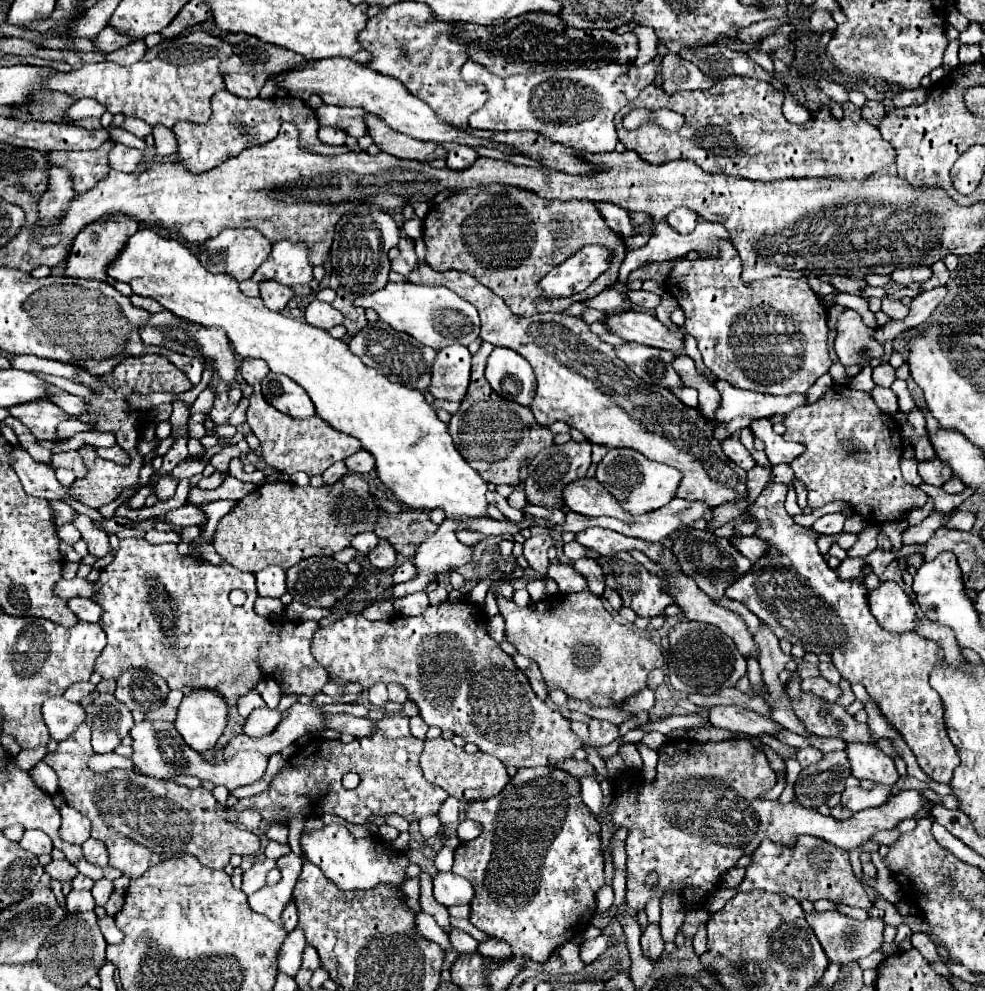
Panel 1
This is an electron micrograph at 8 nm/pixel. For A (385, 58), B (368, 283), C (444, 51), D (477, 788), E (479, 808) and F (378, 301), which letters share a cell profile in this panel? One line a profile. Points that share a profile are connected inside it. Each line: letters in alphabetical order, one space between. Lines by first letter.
A C
B
D
E
F

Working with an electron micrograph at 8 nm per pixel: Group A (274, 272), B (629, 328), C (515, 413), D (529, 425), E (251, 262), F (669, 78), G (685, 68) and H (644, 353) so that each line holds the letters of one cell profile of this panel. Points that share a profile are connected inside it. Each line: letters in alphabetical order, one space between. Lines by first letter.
A
B
C D
E
F G
H

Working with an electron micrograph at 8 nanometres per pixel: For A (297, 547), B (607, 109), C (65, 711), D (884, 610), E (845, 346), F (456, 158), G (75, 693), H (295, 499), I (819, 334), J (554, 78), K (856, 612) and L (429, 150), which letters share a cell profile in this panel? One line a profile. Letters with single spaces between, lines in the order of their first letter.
A H
B J
C
D
E
F
G
I
K
L

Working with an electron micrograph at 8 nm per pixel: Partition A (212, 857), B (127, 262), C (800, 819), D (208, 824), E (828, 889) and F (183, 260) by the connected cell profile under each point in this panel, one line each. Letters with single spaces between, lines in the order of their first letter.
A D
B F
C
E

